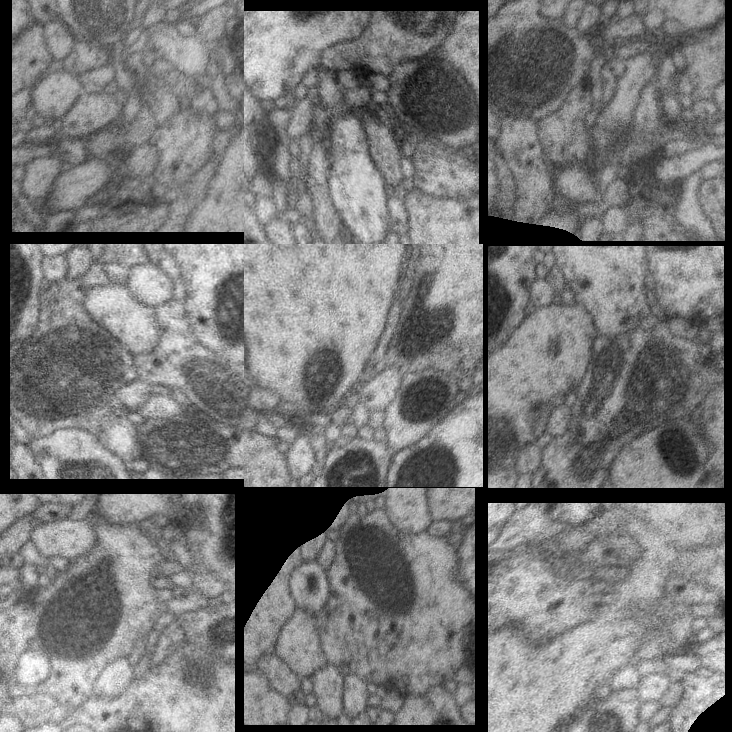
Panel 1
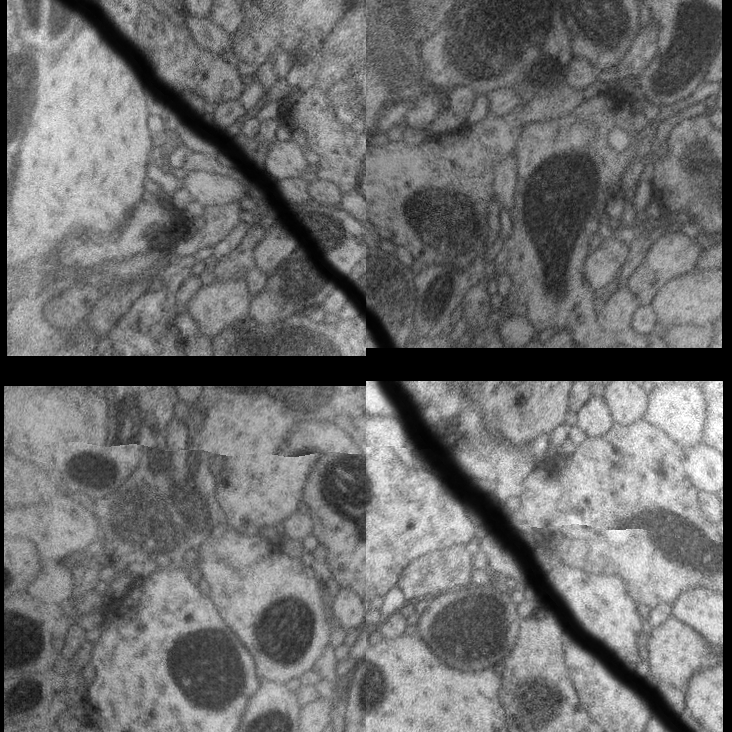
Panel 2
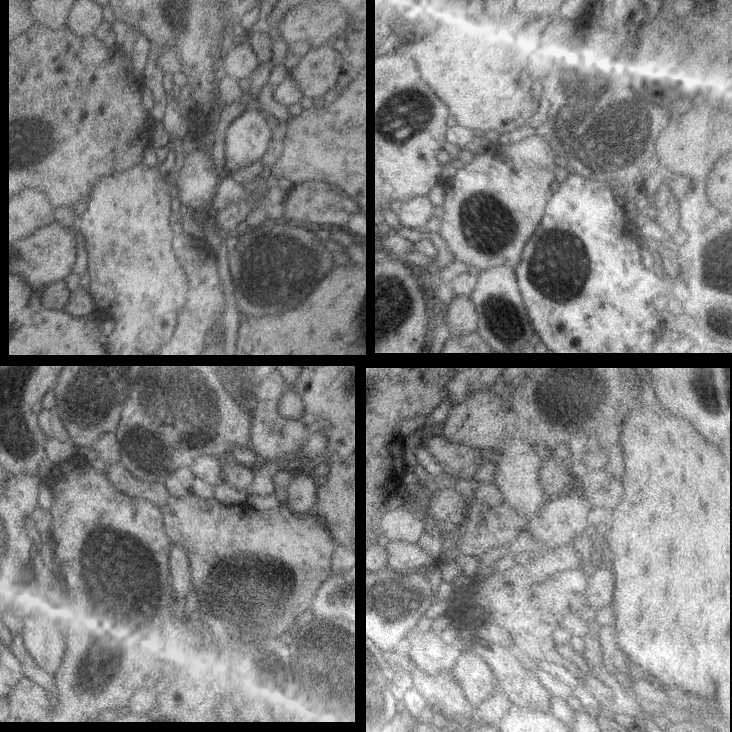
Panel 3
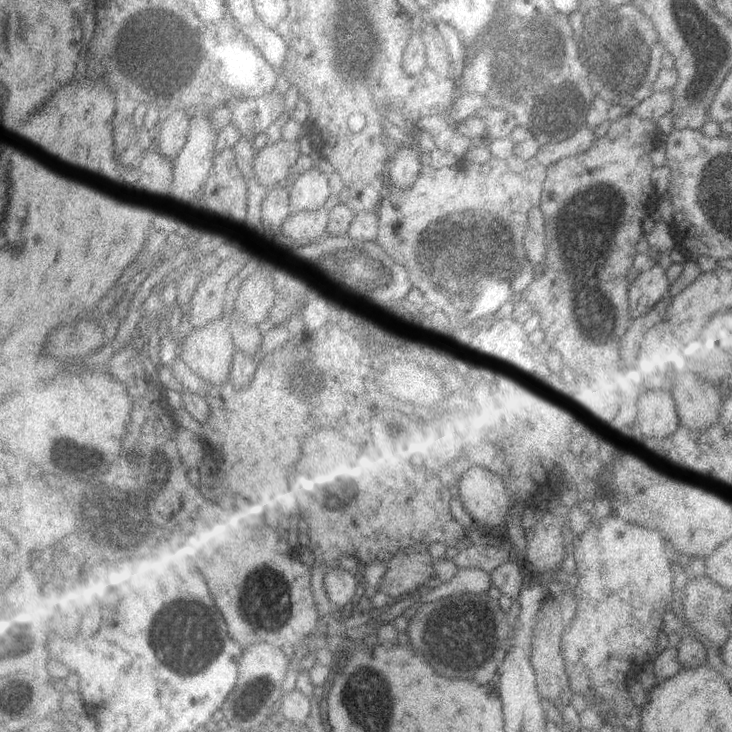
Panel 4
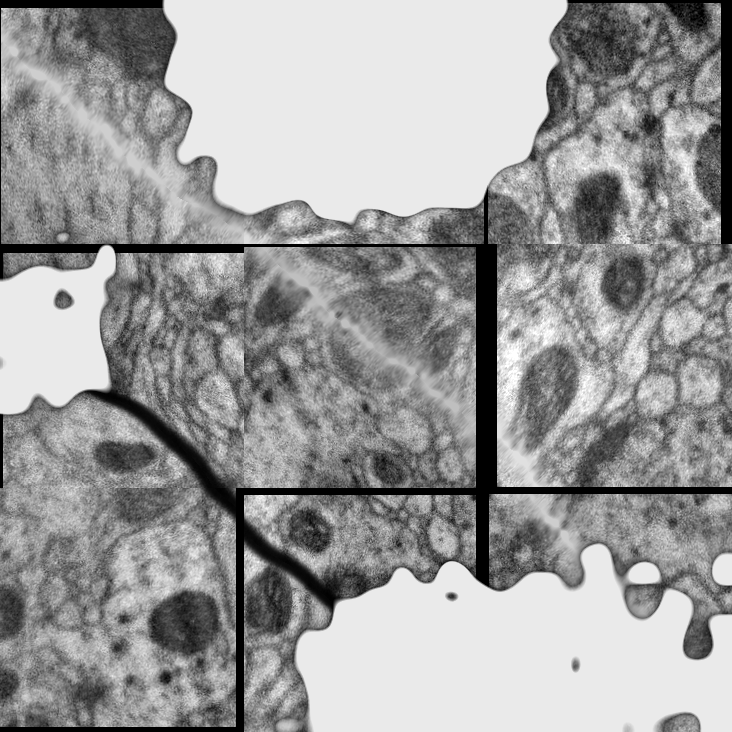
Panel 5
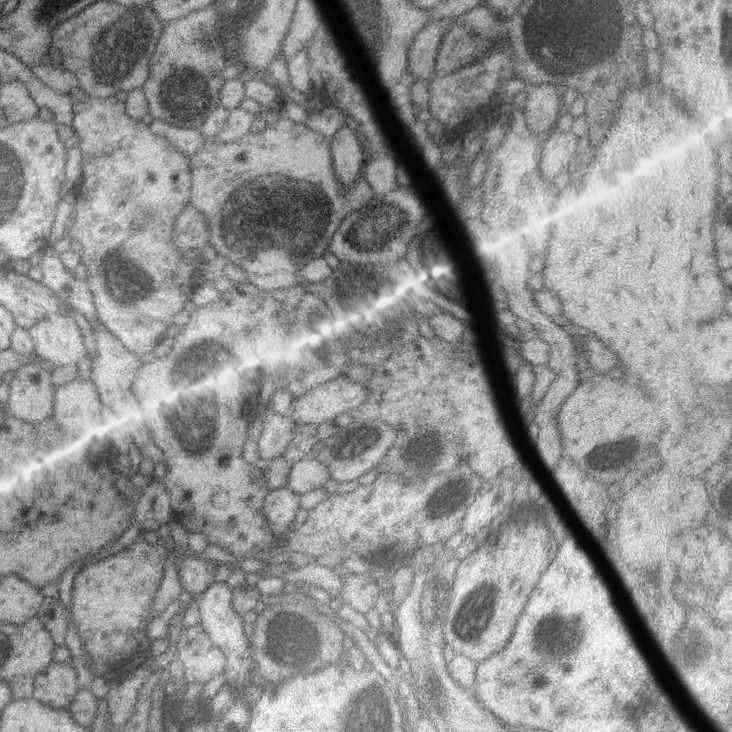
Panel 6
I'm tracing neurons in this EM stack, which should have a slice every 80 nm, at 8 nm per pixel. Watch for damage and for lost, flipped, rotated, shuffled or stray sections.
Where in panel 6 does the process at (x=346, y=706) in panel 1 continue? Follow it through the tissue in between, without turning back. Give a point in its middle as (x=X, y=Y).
(x=75, y=408)

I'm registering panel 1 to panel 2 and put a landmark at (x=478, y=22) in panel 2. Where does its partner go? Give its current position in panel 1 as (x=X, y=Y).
(x=542, y=84)

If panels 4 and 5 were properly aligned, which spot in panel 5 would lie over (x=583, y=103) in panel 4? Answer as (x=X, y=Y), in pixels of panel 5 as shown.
(x=568, y=83)

